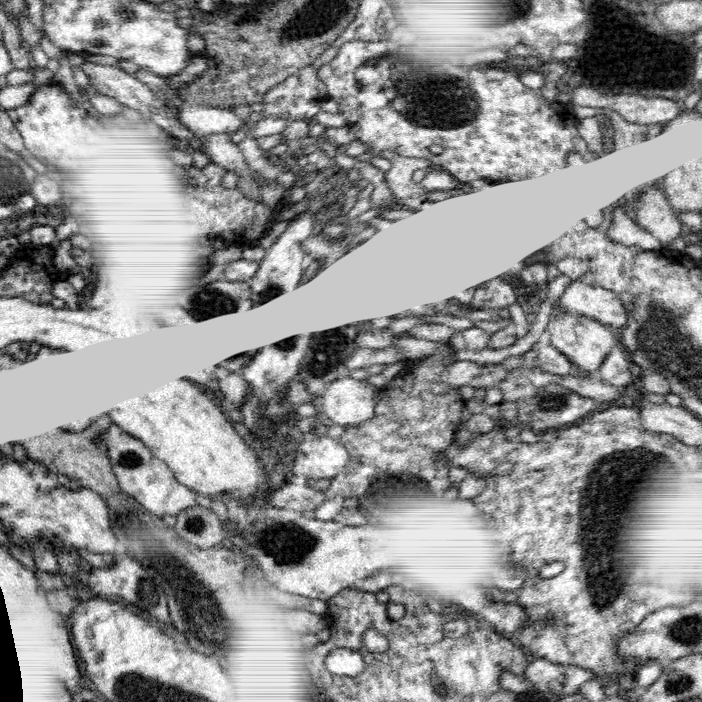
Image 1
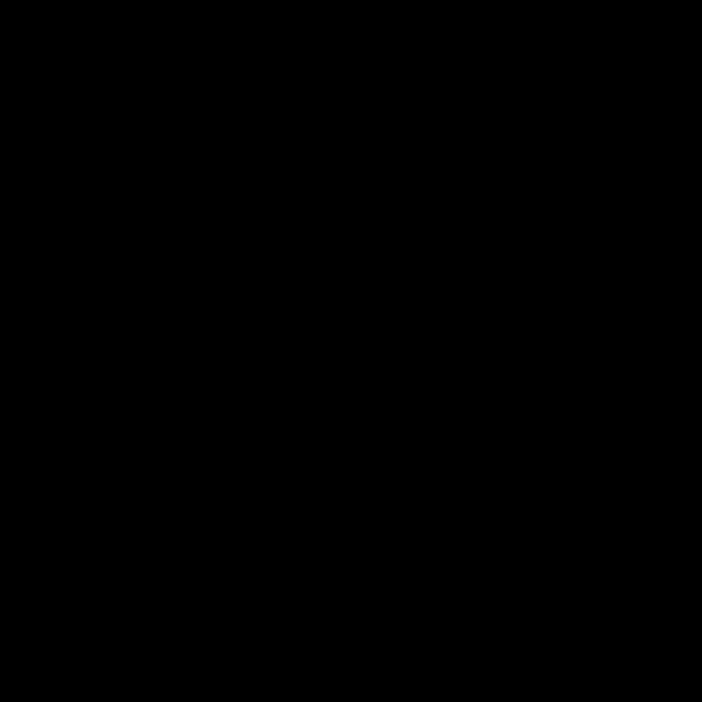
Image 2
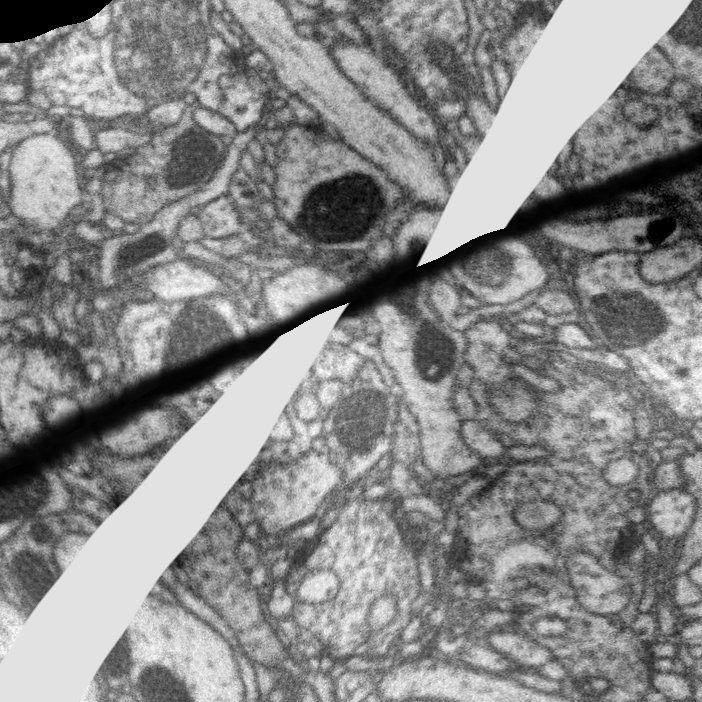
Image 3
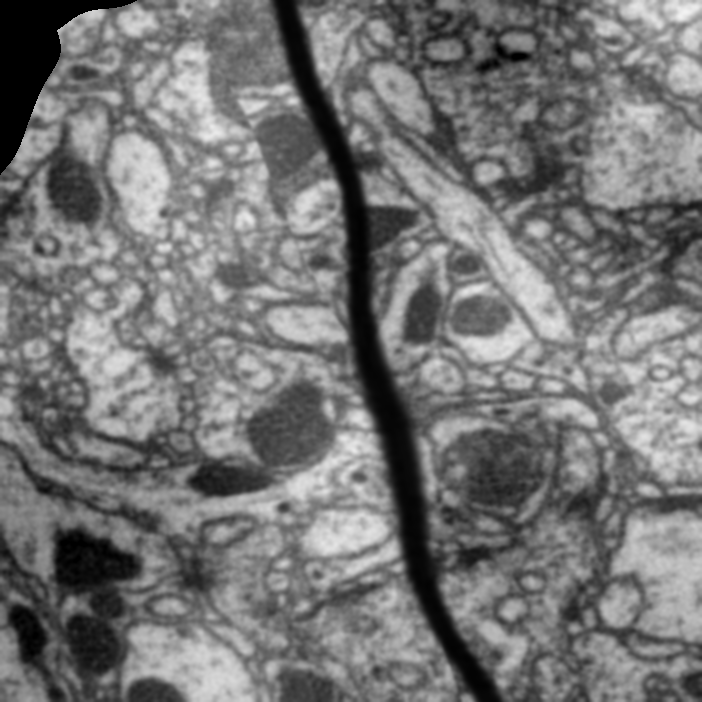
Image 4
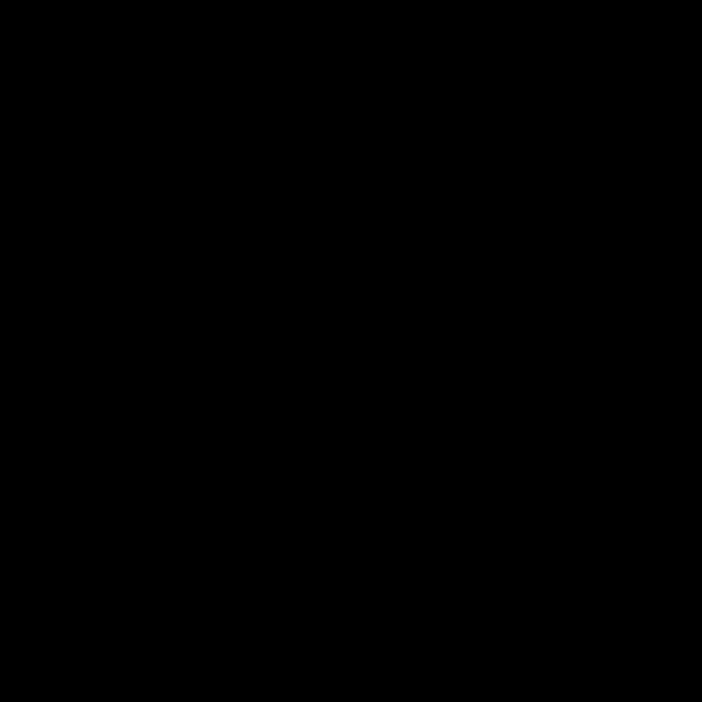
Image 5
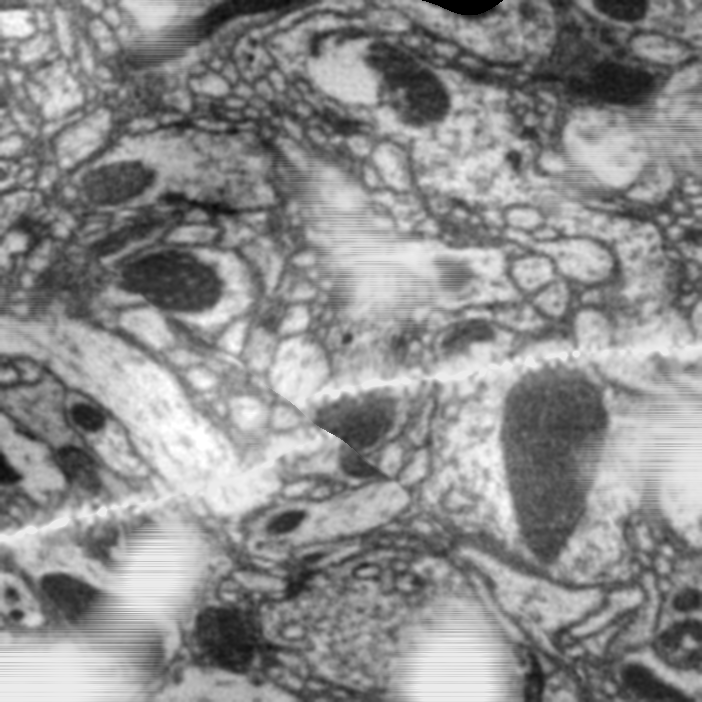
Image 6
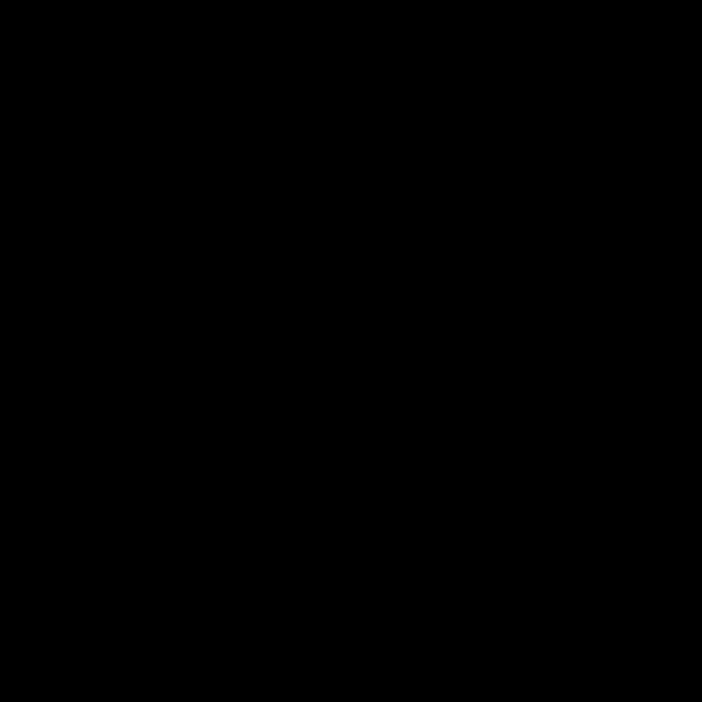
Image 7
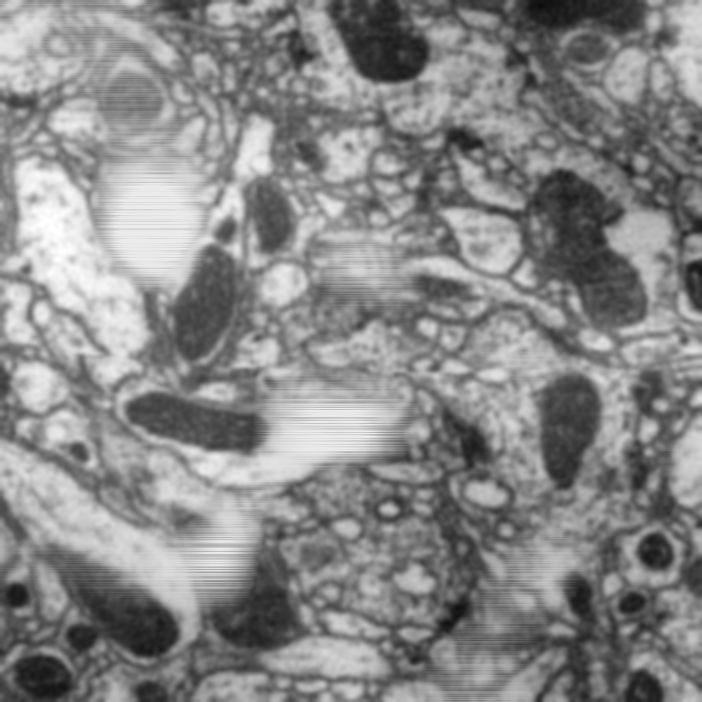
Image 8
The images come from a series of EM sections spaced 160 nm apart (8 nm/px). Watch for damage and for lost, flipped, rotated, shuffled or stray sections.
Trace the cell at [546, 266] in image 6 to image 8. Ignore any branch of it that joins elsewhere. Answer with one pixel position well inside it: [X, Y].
[491, 242]

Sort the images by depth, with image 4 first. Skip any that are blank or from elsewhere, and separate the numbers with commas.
4, 3, 8, 1, 6

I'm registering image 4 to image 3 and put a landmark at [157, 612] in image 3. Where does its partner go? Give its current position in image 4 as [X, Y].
[159, 624]

